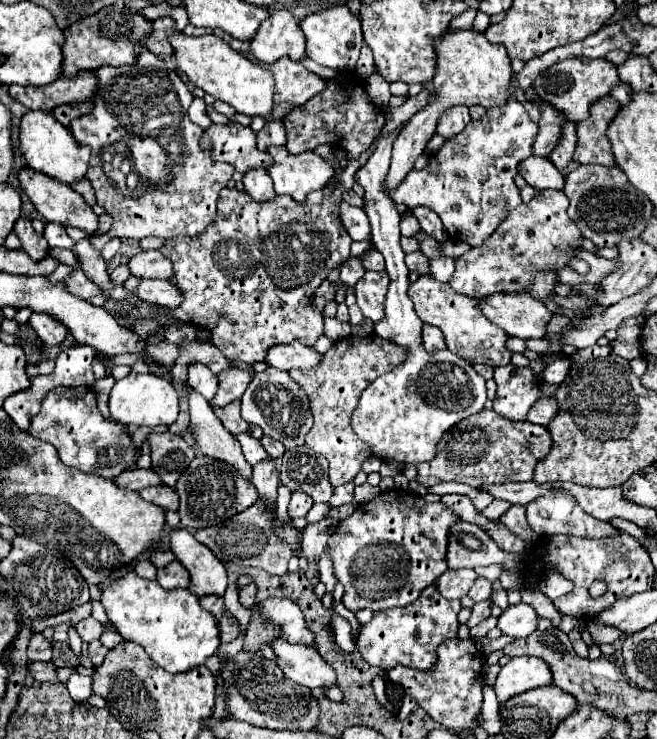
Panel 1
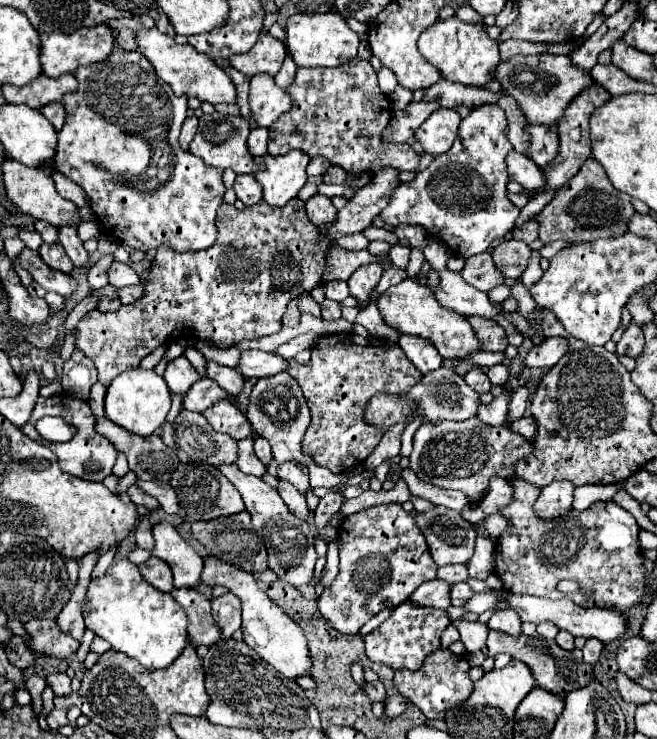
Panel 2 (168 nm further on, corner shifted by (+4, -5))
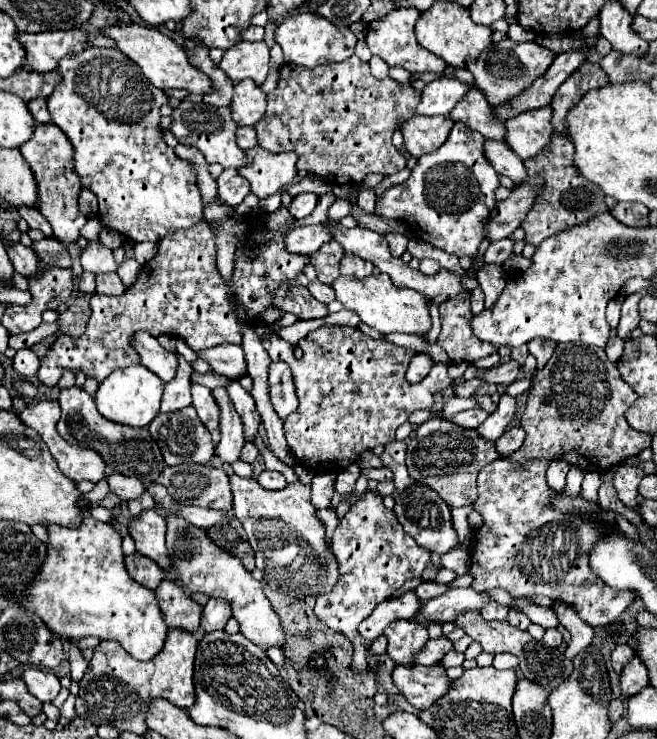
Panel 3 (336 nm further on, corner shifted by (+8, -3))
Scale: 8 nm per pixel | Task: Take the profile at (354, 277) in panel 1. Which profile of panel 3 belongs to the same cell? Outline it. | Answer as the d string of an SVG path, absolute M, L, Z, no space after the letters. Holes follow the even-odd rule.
M320 280L310 282L308 290L310 290L310 294L312 294L318 302L322 302L322 304L330 304L330 302L334 300L334 290L332 290L328 284L322 284Z

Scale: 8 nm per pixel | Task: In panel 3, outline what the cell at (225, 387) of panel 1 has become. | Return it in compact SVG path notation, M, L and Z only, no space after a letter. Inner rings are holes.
M176 352L178 358L178 370L176 370L176 378L168 384L164 384L164 396L162 396L162 406L160 412L172 412L172 410L180 410L184 406L192 404L192 396L190 396L190 375L193 371L190 363L184 360L184 356L180 356Z

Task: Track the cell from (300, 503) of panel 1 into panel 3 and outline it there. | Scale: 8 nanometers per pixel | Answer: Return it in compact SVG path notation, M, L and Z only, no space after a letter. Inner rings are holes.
M264 470L260 476L258 476L258 482L260 486L264 486L266 490L280 490L286 486L286 478L280 474L280 472L270 472L270 470Z

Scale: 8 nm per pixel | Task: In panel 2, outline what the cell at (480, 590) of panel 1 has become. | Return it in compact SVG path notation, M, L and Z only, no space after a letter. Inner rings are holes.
M468 582L452 584L452 604L454 606L464 606L472 596L474 596L474 590L468 586Z

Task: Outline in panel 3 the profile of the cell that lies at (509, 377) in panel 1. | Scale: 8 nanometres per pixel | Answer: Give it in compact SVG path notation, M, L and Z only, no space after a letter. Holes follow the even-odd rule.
M480 406L472 408L472 410L464 410L460 414L454 414L452 418L448 418L452 424L460 426L460 428L476 428L480 426L484 420L488 418L488 412L484 412Z

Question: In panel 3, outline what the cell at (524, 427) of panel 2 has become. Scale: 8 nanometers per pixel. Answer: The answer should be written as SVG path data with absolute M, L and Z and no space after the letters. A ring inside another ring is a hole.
M512 428L512 430L506 430L498 442L496 442L496 450L500 456L508 458L508 454L514 454L524 442L524 430L522 428Z

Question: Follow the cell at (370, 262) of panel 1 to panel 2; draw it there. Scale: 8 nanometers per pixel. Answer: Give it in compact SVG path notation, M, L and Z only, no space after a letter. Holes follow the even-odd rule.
M332 248L328 254L328 262L324 266L324 280L348 280L360 266L376 262L376 256L370 254L368 250L358 250L358 252L348 252L340 248Z

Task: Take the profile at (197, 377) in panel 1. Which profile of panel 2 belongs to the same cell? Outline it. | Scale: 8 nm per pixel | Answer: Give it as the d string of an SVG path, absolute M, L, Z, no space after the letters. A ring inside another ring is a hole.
M178 356L178 358L168 362L166 372L164 372L164 380L166 380L170 392L184 394L184 392L188 392L188 388L192 388L192 384L200 382L202 376L190 364L190 360L186 356Z

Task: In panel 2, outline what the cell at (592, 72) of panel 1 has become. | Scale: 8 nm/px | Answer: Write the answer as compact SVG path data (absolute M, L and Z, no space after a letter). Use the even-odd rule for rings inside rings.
M538 54L538 56L514 56L502 64L498 64L494 76L502 82L502 88L514 96L526 114L530 124L558 124L560 116L564 116L564 108L572 102L572 96L578 96L588 84L592 84L592 76L584 68L576 68L570 56L554 56L554 54Z

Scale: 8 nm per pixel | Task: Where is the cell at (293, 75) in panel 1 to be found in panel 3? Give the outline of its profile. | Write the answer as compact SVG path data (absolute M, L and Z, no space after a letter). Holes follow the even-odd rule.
M242 80L234 86L230 112L238 126L254 126L266 112L266 94L252 80Z

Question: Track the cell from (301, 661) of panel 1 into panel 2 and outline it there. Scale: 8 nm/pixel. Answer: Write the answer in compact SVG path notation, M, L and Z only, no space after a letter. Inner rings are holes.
M206 558L204 560L204 572L202 572L202 582L212 586L212 584L222 584L226 586L232 594L236 594L242 600L242 632L244 632L244 642L256 650L256 654L266 660L272 668L276 668L282 676L296 680L300 676L308 676L312 668L312 658L308 652L306 636L302 628L292 622L292 618L284 616L284 612L258 588L258 582L250 572L244 572L232 564L226 564L218 558Z

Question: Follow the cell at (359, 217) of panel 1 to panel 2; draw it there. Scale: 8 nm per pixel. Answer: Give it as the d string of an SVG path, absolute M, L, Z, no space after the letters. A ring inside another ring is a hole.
M318 194L306 202L306 212L308 212L308 218L312 220L312 224L318 228L322 228L324 224L332 224L332 220L336 220L336 208L334 208L332 200L322 194Z

